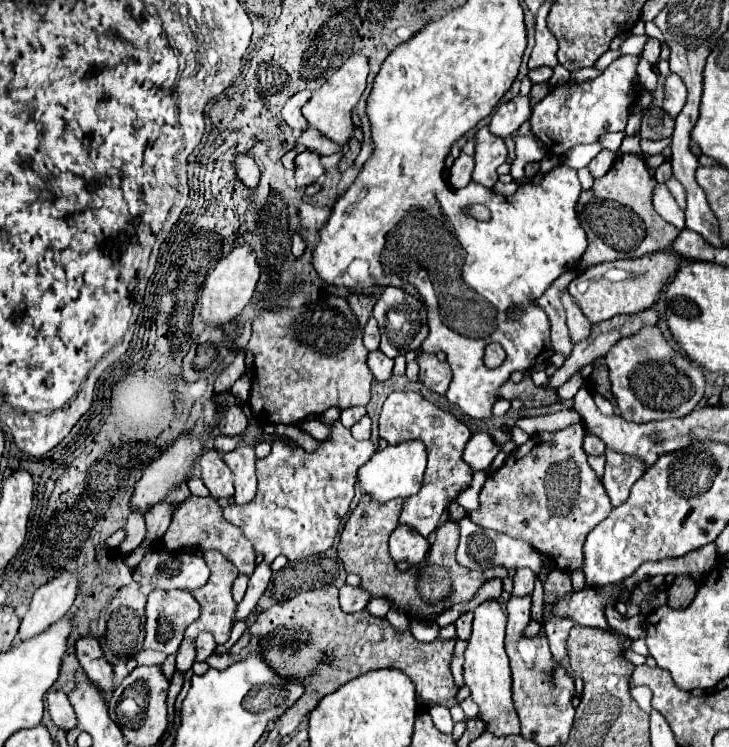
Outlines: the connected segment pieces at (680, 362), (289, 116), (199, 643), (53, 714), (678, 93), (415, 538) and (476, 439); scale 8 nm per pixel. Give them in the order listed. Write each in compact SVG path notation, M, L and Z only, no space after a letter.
M644 326L638 334L626 336L624 340L616 342L608 354L606 354L606 364L610 370L610 384L612 384L612 394L616 398L618 408L622 410L622 418L628 422L648 422L648 420L664 420L664 418L682 418L690 414L698 402L704 396L704 372L678 350L670 346L670 342L664 340L662 332L656 326Z
M302 90L302 92L298 92L298 94L294 94L288 102L286 102L286 106L282 108L282 118L284 118L284 122L290 126L290 128L296 128L296 130L304 130L306 126L308 126L308 122L304 120L304 116L302 116L302 106L308 102L308 98L312 96L312 92L310 90Z
M202 632L196 640L196 662L206 662L216 648L214 638L208 632Z
M52 690L48 692L48 710L50 710L50 718L52 722L60 728L60 730L72 730L76 726L76 716L74 716L74 708L68 702L68 696L62 690Z
M672 72L664 82L664 104L662 104L662 108L672 118L676 118L680 114L684 102L686 102L686 84L682 82L682 78L676 72Z
M400 524L390 534L390 554L396 562L408 560L410 564L420 564L428 550L430 550L428 540L420 536L414 528L408 528L406 524Z
M476 432L464 450L464 460L472 470L486 470L498 452L502 452L502 448L496 444L492 434Z

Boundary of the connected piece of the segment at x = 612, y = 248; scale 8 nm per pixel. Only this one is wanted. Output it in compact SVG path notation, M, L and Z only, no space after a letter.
M620 154L608 174L596 178L590 190L582 190L576 214L588 238L588 248L582 254L586 266L654 254L676 240L680 230L656 214L652 206L654 188L656 180L648 170L646 160L638 154Z

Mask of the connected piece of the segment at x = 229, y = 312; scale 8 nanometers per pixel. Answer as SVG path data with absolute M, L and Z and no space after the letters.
M246 244L234 248L226 258L222 258L202 288L200 316L202 316L204 324L224 326L224 324L234 322L236 316L242 312L242 308L250 302L258 278L260 278L260 268L256 264L256 254Z

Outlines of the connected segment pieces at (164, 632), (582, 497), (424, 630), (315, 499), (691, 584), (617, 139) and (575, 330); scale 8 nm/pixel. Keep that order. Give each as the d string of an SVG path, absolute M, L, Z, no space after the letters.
M154 588L148 594L148 604L146 604L146 638L144 638L144 648L146 650L158 650L164 654L176 654L178 646L184 638L184 630L198 620L200 616L200 604L188 590L160 590Z
M570 424L564 430L558 432L542 432L536 436L530 436L530 440L522 446L518 446L514 452L508 454L504 466L496 472L492 472L486 480L486 484L480 490L480 508L468 512L470 520L482 528L490 528L496 532L504 532L512 538L528 542L538 552L544 552L554 558L556 566L564 572L572 572L576 568L582 568L582 546L586 536L610 514L612 506L608 500L608 494L604 492L604 486L600 480L596 480L596 474L586 462L586 452L582 448L584 442L584 428L582 424Z
M412 622L410 632L420 642L432 642L438 636L438 624L436 622Z
M338 420L332 424L332 434L320 444L314 454L304 452L294 442L276 440L266 458L256 460L258 494L250 504L224 506L224 518L236 524L252 542L254 552L272 564L276 556L286 556L290 562L326 552L338 534L342 516L350 510L354 498L356 472L378 450L372 440L358 442L350 430Z
M676 576L672 586L668 588L668 606L686 608L696 594L696 580L692 576Z
M606 132L606 134L602 134L600 136L600 144L606 148L610 148L610 150L618 150L620 148L620 142L622 142L622 138L624 138L624 132L616 132L616 134L612 134L612 132Z
M562 294L562 304L566 310L566 324L568 324L572 344L586 340L586 336L590 334L590 320L580 312L580 308L572 304L572 298L568 294Z

